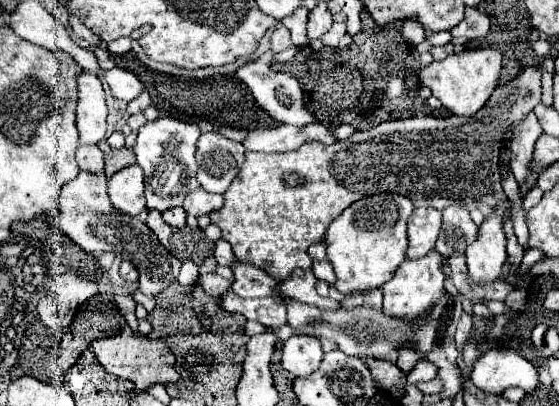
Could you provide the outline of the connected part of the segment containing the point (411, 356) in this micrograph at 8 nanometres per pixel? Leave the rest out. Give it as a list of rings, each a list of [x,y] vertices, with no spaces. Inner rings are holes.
[[[402,349],[402,351],[398,353],[398,363],[396,363],[396,365],[400,367],[400,371],[402,371],[404,375],[408,375],[410,369],[416,365],[418,357],[420,357],[418,351],[414,351],[414,349]]]

